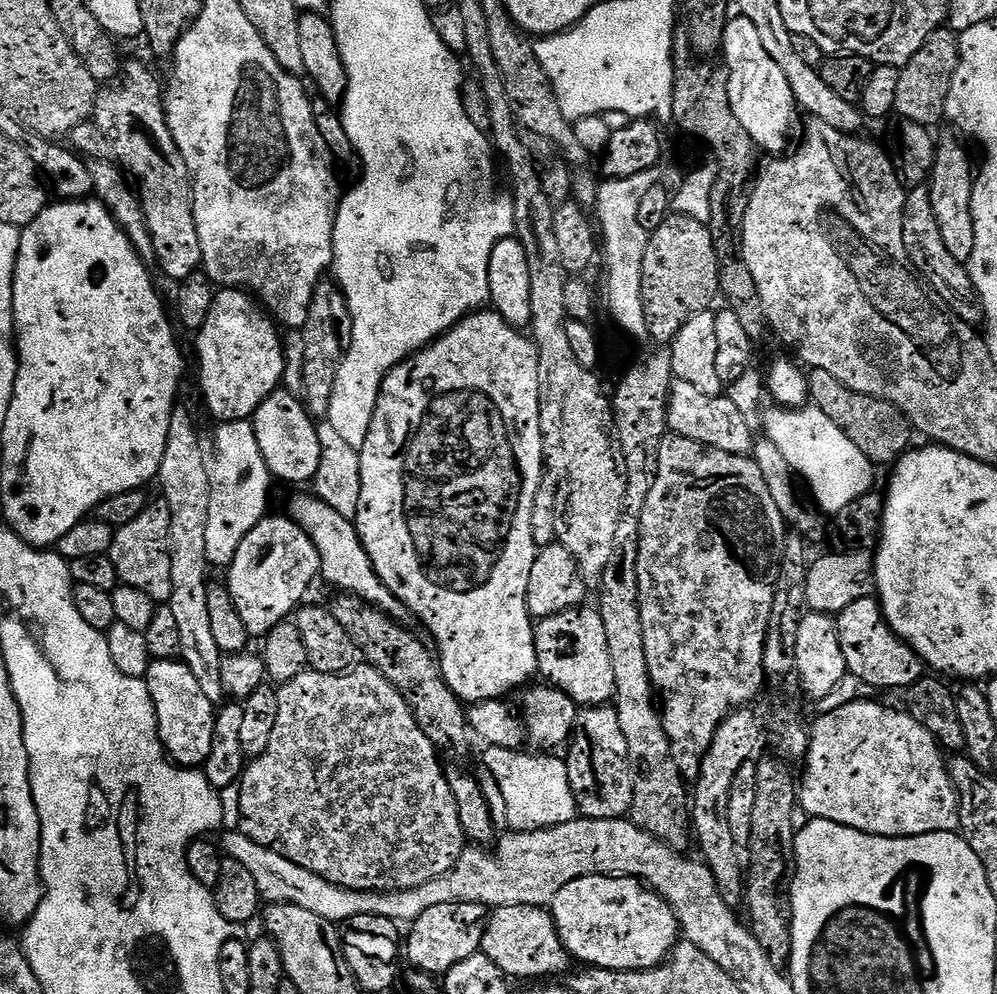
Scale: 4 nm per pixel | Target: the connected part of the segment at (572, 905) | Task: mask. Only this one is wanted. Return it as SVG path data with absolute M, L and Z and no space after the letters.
M583 876L578 878L562 886L562 890L558 890L554 902L550 905L550 911L558 934L568 948L569 956L579 963L581 960L581 965L609 968L615 972L641 972L647 968L657 968L659 964L669 959L682 932L671 906L658 893L652 891L643 880L635 880L632 876Z

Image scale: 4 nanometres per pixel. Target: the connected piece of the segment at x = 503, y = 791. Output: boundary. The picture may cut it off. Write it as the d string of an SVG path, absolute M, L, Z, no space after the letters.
M495 749L488 760L488 768L500 787L500 796L508 803L508 816L513 825L524 830L550 828L577 819L576 798L568 781L568 765L556 754L531 756L528 750Z

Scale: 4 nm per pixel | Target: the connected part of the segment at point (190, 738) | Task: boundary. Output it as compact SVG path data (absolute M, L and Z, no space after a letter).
M153 659L146 679L165 752L179 767L199 769L206 758L210 758L210 750L214 746L217 705L206 694L206 690L202 690L202 682L194 678L194 670L190 670L183 659Z

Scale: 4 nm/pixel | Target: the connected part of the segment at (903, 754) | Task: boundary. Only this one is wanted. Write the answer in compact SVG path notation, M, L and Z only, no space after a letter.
M875 699L854 700L833 712L823 714L816 724L816 729L811 729L810 743L806 753L808 760L808 777L802 780L803 787L798 792L798 804L809 813L809 817L818 820L838 822L842 826L850 826L854 830L862 830L866 834L875 836L917 836L931 832L956 832L960 826L960 799L956 797L956 787L948 775L948 764L945 753L942 751L935 738L920 725L915 718L909 716L907 711L896 708L887 708L884 704L875 704Z

